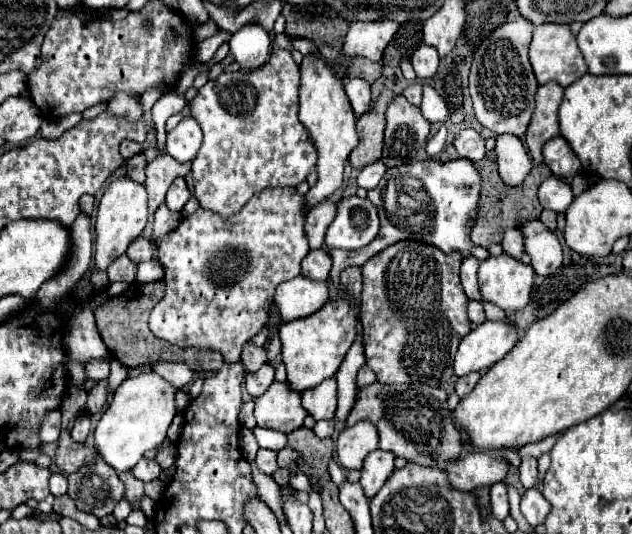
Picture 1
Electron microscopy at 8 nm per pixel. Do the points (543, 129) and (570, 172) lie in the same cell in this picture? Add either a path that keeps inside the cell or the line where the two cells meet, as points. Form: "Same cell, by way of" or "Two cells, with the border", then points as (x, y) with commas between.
Two cells, with the border (543, 163), (542, 148), (544, 147), (544, 144), (546, 144), (548, 140), (551, 140), (552, 138), (555, 138), (559, 135)

